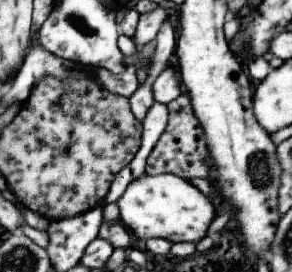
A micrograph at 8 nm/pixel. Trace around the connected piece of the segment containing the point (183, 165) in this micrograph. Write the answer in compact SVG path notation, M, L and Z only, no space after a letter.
M186 92L180 94L174 101L167 103L167 109L169 111L167 126L147 158L145 173L149 176L174 174L185 180L194 177L209 179L212 165L210 152L203 127L193 112L189 95Z

